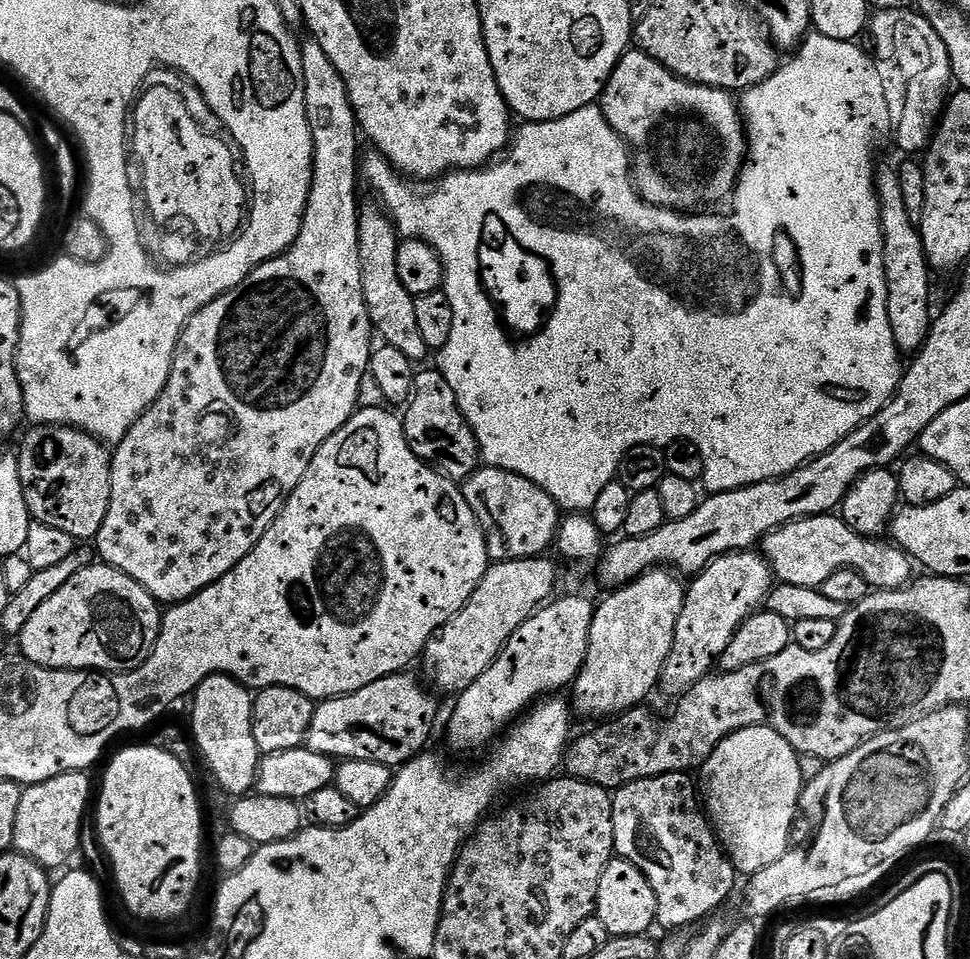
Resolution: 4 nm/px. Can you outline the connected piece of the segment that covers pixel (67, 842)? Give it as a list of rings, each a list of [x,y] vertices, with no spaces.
[[[67,772],[58,774],[46,782],[27,785],[22,791],[22,802],[18,802],[18,818],[14,822],[14,842],[12,848],[21,852],[26,858],[38,862],[46,870],[52,868],[63,869],[68,859],[76,852],[76,847],[80,844],[80,827],[84,824],[84,811],[89,811],[88,795],[93,795],[94,784],[88,781],[89,773]]]

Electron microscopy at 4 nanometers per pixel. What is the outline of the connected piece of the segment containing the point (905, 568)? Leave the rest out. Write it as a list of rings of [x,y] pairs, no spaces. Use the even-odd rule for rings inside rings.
[[[839,515],[807,516],[801,520],[791,520],[788,524],[773,530],[762,541],[762,555],[767,560],[775,579],[782,584],[790,586],[806,586],[807,588],[823,589],[824,583],[843,568],[852,568],[866,578],[869,589],[895,590],[903,588],[913,579],[914,561],[903,548],[896,547],[895,543],[887,542],[880,538],[859,536],[847,522]]]

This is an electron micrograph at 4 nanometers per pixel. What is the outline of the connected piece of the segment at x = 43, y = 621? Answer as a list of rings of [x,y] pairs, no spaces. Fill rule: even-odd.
[[[93,562],[86,566],[86,570],[78,570],[78,574],[74,574],[74,578],[70,578],[70,582],[58,590],[58,594],[46,598],[46,602],[34,610],[30,622],[26,622],[26,630],[19,634],[19,651],[24,659],[43,668],[95,670],[101,674],[133,672],[152,656],[161,619],[161,605],[141,584],[134,582],[134,578],[106,563]]]

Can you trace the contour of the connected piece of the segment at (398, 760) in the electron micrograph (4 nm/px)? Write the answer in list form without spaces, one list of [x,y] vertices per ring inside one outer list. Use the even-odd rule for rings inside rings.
[[[407,671],[395,672],[393,676],[370,682],[370,686],[362,686],[362,690],[357,692],[337,696],[335,700],[319,701],[314,710],[314,718],[310,718],[306,747],[340,762],[361,760],[389,766],[403,766],[420,755],[429,747],[428,739],[431,738],[432,727],[436,724],[436,700],[427,687],[420,688],[419,682],[408,675]]]

